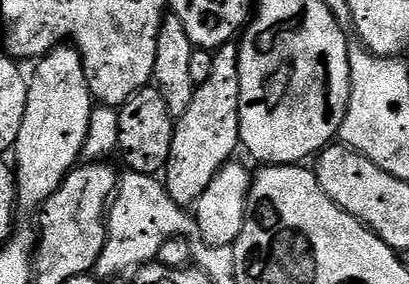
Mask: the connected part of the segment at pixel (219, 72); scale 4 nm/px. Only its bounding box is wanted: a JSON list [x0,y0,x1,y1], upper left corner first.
[165,43,241,206]

